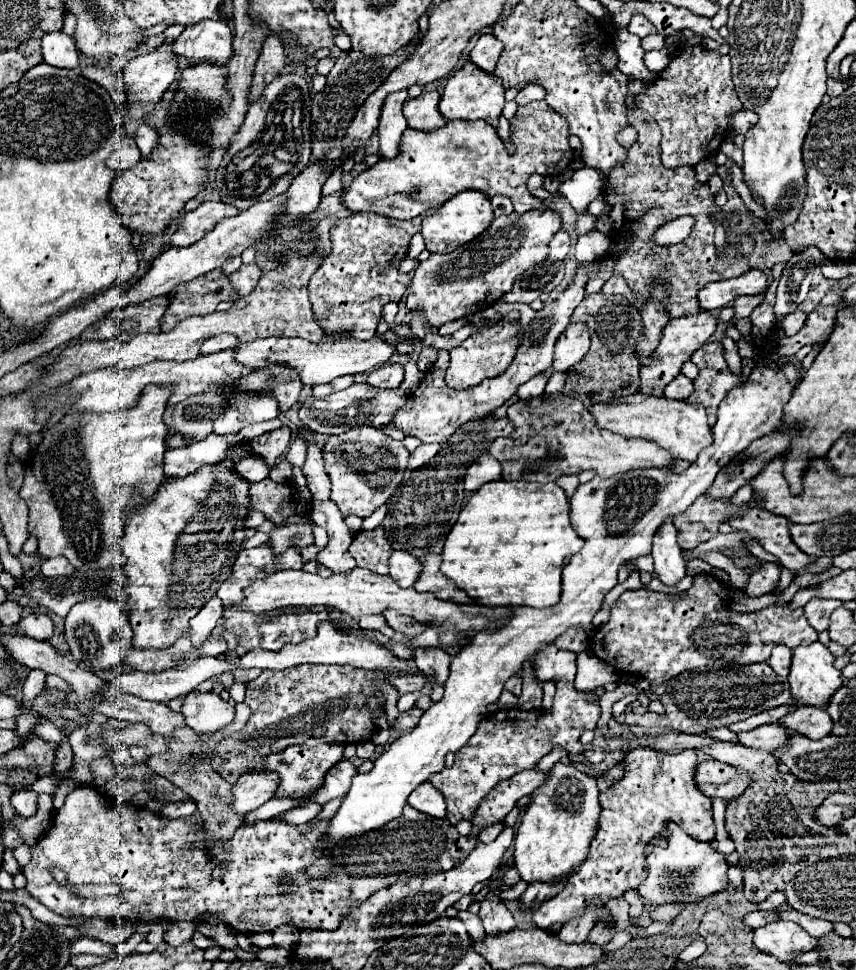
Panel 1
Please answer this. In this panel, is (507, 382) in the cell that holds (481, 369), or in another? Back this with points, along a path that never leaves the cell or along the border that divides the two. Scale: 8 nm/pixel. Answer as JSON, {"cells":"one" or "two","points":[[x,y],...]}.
{"cells":"two","points":[[462,389],[475,388],[483,380],[500,376],[503,372],[507,371],[511,362],[515,359],[515,355]]}

